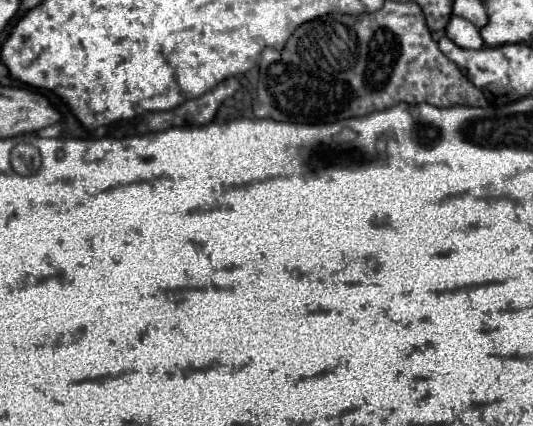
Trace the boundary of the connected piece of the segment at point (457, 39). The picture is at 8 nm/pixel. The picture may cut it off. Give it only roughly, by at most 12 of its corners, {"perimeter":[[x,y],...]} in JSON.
{"perimeter":[[453,16],[447,38],[465,50],[483,48],[479,28]]}

